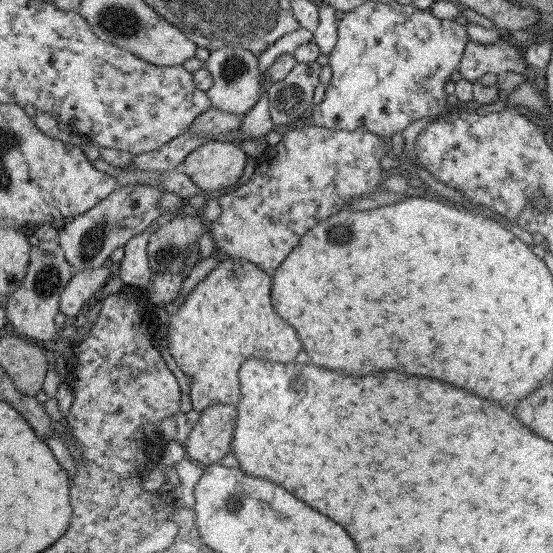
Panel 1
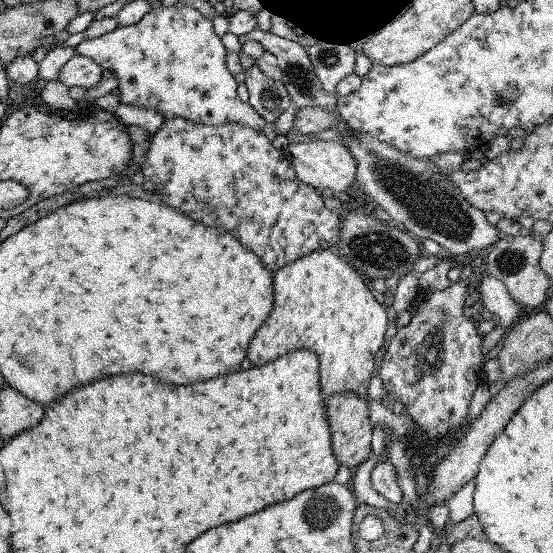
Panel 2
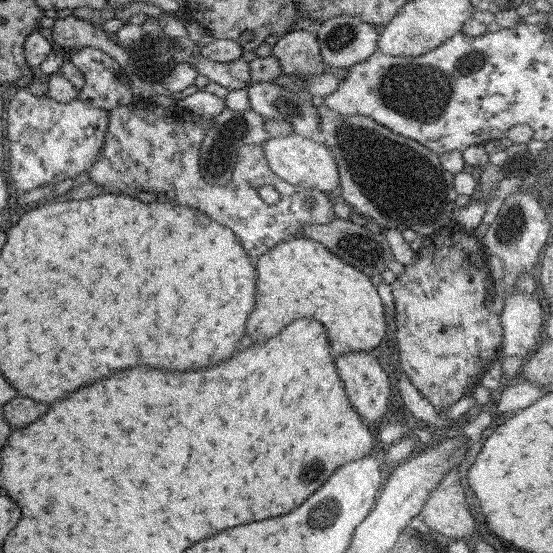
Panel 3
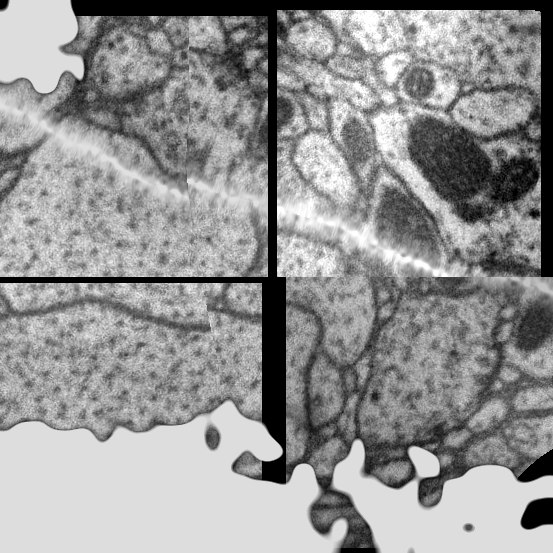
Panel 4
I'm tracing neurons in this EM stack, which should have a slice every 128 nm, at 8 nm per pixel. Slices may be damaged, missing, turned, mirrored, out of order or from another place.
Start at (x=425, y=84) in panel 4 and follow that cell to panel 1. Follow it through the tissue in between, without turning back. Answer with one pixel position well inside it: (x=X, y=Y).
(x=237, y=87)

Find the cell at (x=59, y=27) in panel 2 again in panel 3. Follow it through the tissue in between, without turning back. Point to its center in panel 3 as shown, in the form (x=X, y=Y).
(x=2, y=15)

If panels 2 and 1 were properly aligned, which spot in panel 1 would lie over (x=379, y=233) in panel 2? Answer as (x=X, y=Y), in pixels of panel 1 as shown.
(x=171, y=238)

